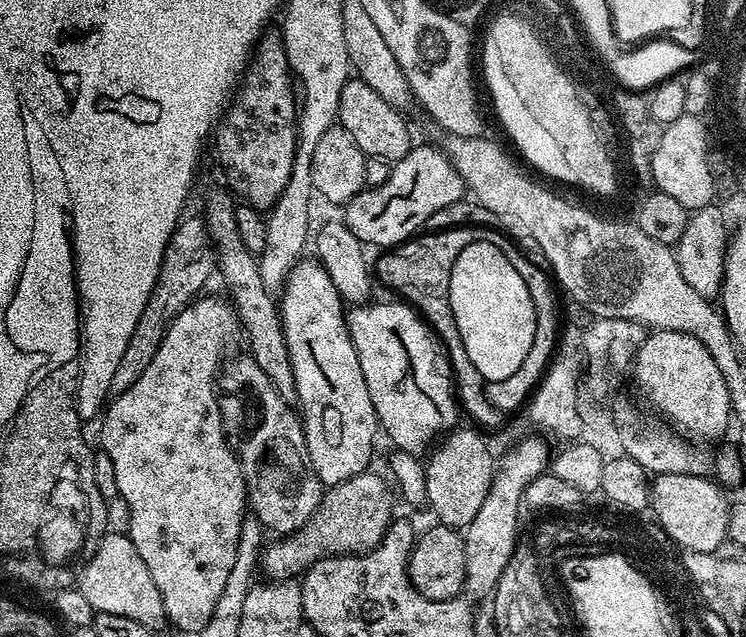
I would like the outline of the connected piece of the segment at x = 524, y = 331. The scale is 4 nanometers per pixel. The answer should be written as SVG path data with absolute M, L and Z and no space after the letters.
M474 242L458 254L450 274L450 306L467 357L485 382L510 378L526 362L536 333L536 311L526 283L498 247Z

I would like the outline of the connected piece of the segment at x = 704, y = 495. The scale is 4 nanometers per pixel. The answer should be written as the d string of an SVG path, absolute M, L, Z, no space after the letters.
M662 474L656 476L650 484L650 512L653 512L655 523L661 525L665 534L681 549L690 552L715 552L720 543L728 540L728 513L730 499L723 487L707 476L691 476L690 474Z

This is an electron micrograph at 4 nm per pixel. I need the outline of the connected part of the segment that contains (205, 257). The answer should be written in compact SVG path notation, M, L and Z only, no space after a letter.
M185 215L168 240L158 282L148 299L146 310L142 312L142 318L136 323L130 346L126 346L122 362L118 362L118 370L112 383L113 397L121 396L123 392L130 390L130 386L134 386L134 382L138 382L146 366L150 366L150 358L154 358L170 322L174 322L176 315L207 289L204 287L207 286L208 279L212 275L215 277L217 272L217 251L208 236L205 221L199 215L198 217Z

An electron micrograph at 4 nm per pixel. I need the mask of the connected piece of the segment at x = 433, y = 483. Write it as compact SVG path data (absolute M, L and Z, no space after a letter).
M458 428L445 435L425 463L427 505L432 508L435 519L447 528L467 529L489 494L495 469L495 457L492 458L485 440L478 433Z

